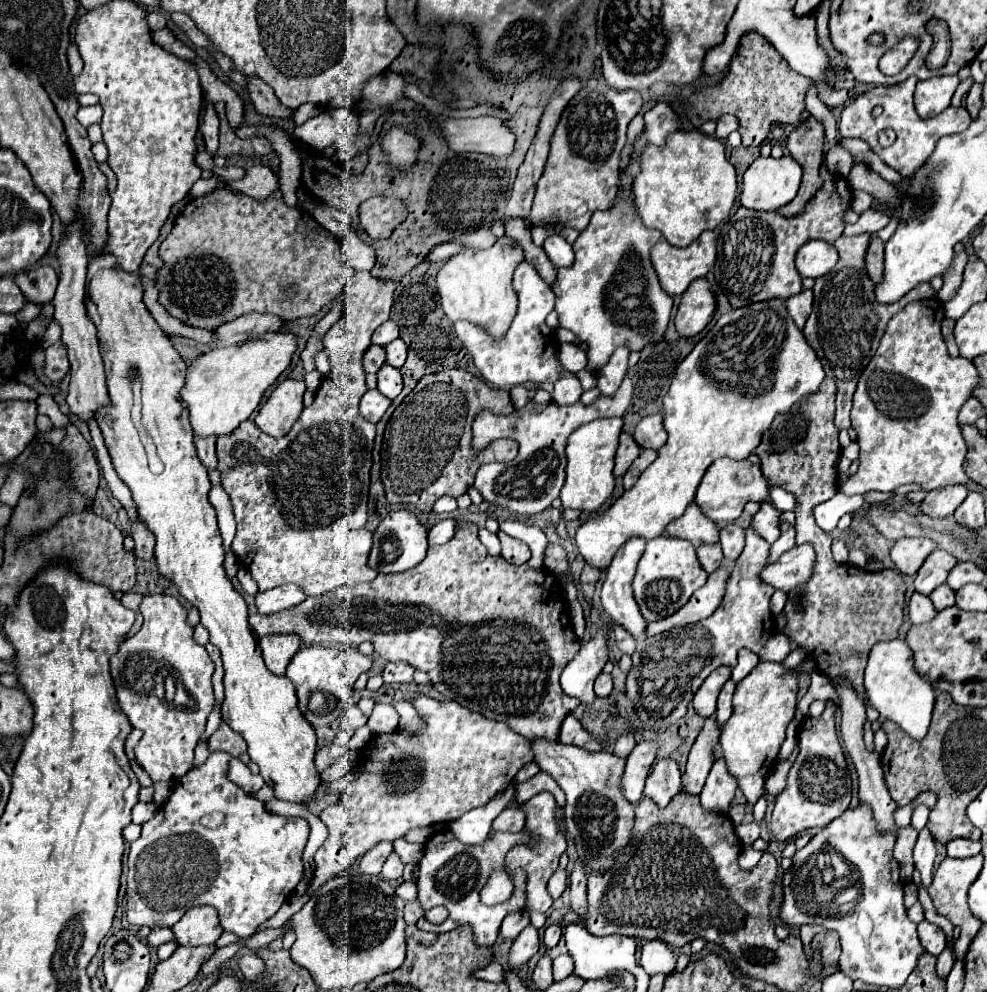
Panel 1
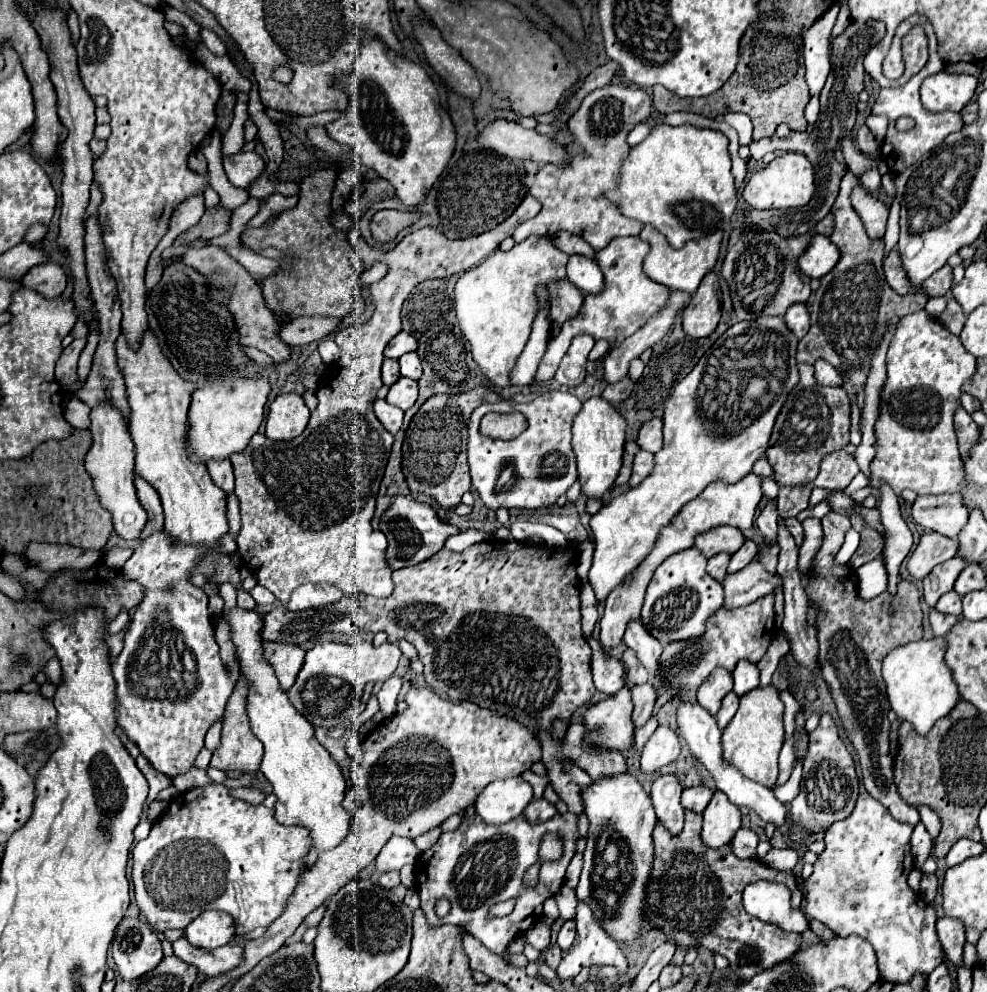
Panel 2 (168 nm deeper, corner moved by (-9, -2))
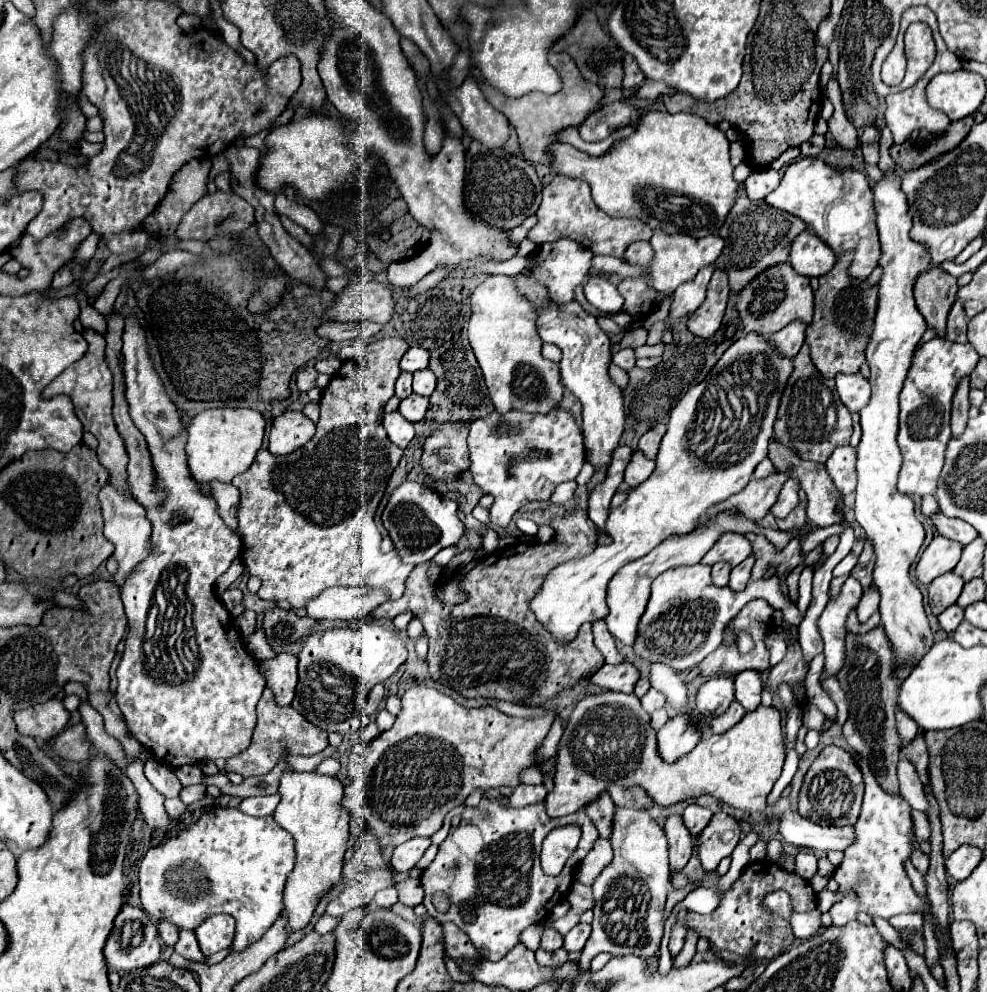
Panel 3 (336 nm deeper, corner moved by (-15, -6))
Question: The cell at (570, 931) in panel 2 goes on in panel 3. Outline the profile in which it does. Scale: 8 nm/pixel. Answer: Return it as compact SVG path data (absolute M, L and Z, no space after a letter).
M578 923L572 931L568 931L568 933L564 935L564 949L566 949L566 951L580 951L580 949L586 945L586 941L588 941L590 931L592 931L590 925Z

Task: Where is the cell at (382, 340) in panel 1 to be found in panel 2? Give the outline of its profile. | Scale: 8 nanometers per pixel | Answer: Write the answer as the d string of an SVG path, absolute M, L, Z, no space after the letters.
M400 331L400 333L390 341L390 345L386 347L386 353L384 353L384 355L390 357L390 359L400 359L404 353L416 351L416 347L418 347L416 339L414 339L410 333Z

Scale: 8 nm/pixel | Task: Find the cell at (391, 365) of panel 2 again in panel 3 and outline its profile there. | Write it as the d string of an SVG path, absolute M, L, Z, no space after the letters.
M402 373L400 379L396 381L396 397L398 399L406 399L412 393L412 375L410 373Z

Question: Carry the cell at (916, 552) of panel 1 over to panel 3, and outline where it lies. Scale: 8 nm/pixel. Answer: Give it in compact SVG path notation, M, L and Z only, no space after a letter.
M936 535L916 565L916 577L924 585L930 585L936 577L952 571L960 561L962 545L952 539L946 539L946 541L940 541L940 539L946 539L946 537Z

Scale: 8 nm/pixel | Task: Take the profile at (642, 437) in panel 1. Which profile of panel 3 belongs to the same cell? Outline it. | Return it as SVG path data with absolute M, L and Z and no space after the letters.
M654 425L650 431L646 431L642 437L640 437L640 443L638 443L638 449L650 457L650 459L656 459L658 455L658 447L660 447L660 441L666 433L666 425Z

